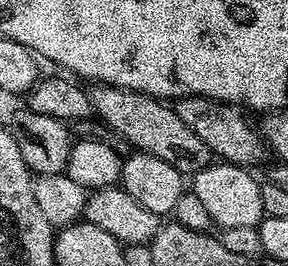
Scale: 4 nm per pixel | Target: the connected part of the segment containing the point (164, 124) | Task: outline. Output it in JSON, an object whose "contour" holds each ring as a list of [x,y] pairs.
{"contour":[[[99,83],[88,88],[93,102],[93,115],[106,125],[114,136],[125,139],[134,152],[154,155],[159,161],[167,161],[182,176],[192,177],[214,162],[215,156],[207,144],[199,141],[196,133],[173,111],[172,106],[155,99],[144,91],[132,91]]]}

